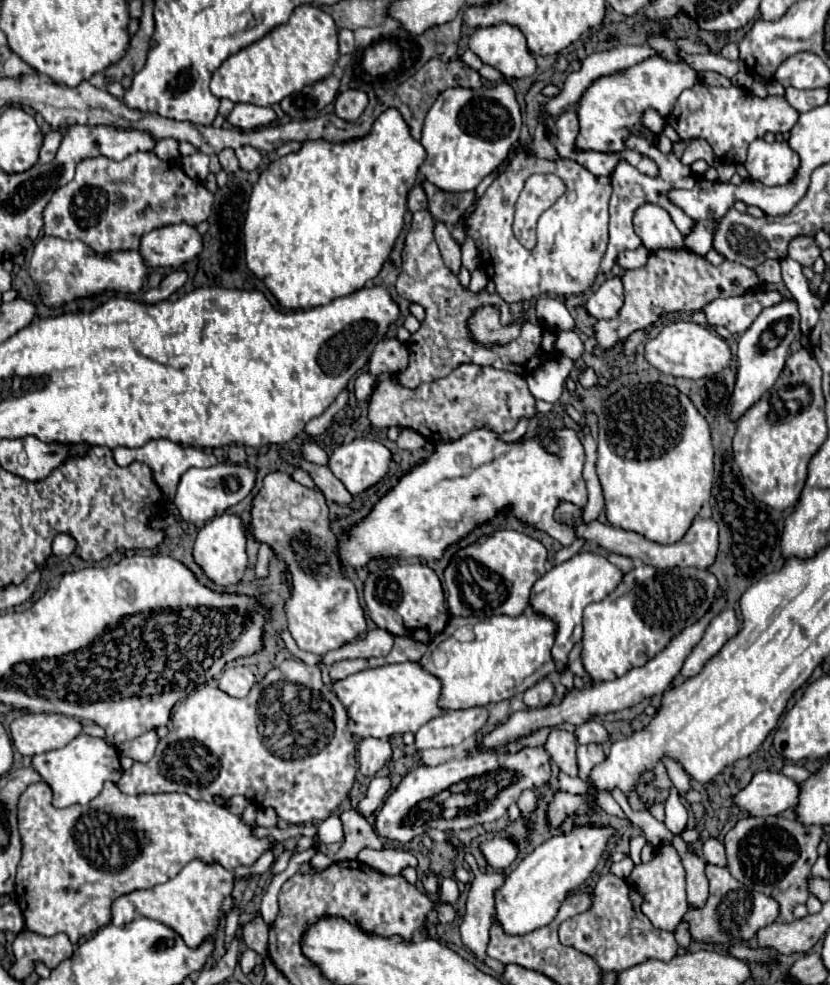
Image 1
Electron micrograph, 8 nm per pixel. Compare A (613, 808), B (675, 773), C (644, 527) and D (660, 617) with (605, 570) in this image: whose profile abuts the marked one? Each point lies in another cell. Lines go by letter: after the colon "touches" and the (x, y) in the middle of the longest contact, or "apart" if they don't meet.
A: apart
B: apart
C: apart
D: touches (595, 602)

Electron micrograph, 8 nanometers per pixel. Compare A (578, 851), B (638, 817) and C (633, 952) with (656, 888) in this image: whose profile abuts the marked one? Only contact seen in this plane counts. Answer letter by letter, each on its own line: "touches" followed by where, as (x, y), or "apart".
A: apart
B: touches (663, 846)
C: touches (654, 925)

